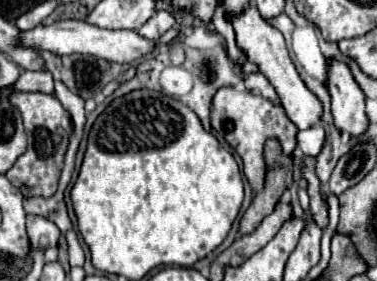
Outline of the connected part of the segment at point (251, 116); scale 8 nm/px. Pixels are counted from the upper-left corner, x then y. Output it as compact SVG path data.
M223 87L223 89L219 89L215 93L213 105L211 105L211 127L243 159L243 173L245 173L245 177L247 177L253 193L259 193L263 189L263 181L265 181L263 143L267 139L277 139L281 143L285 155L291 155L293 149L295 149L297 127L287 119L283 107L273 105L265 97L255 95L251 91L237 91L235 87Z

